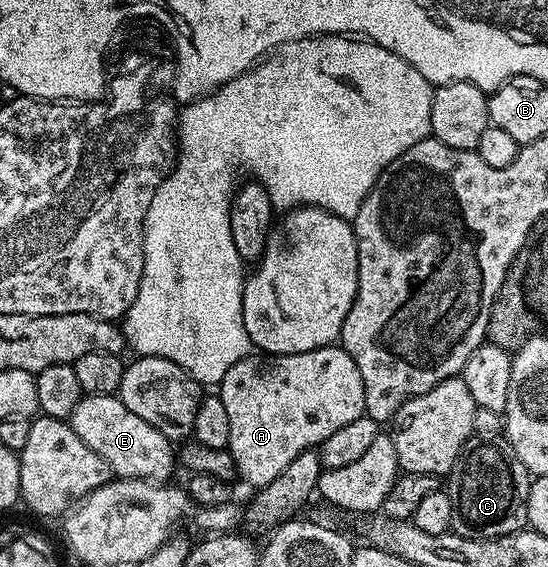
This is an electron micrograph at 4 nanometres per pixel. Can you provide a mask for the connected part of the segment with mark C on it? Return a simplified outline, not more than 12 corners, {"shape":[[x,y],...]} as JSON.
{"shape":[[474,439],[447,491],[452,531],[526,527],[531,474],[508,440]]}

